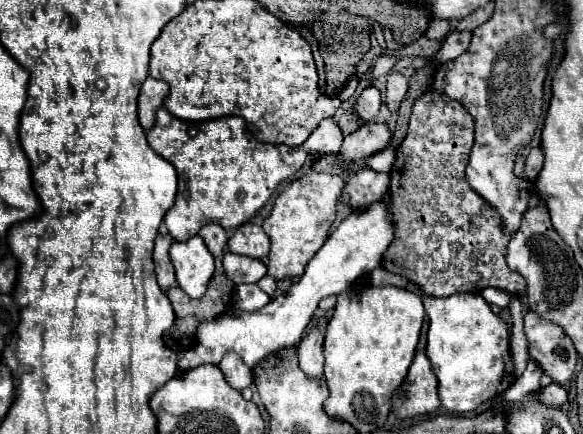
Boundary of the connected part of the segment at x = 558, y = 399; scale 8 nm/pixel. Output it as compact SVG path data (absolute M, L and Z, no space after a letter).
M549 384L545 390L543 390L543 394L541 394L541 400L547 404L547 406L563 406L565 402L567 402L567 392L565 392L565 388L563 386L559 386L559 384Z

